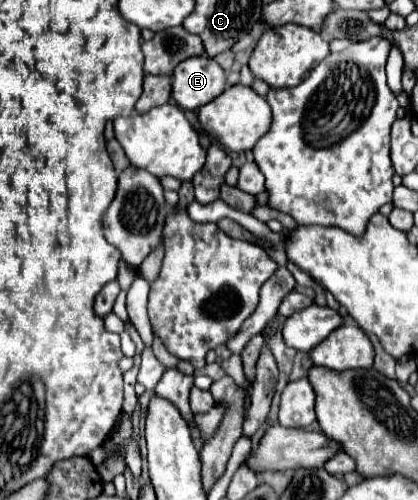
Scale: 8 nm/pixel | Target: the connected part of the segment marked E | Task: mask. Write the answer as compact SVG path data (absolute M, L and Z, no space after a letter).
M209 57L185 59L173 71L173 99L181 109L195 111L221 95L223 89L223 69Z

